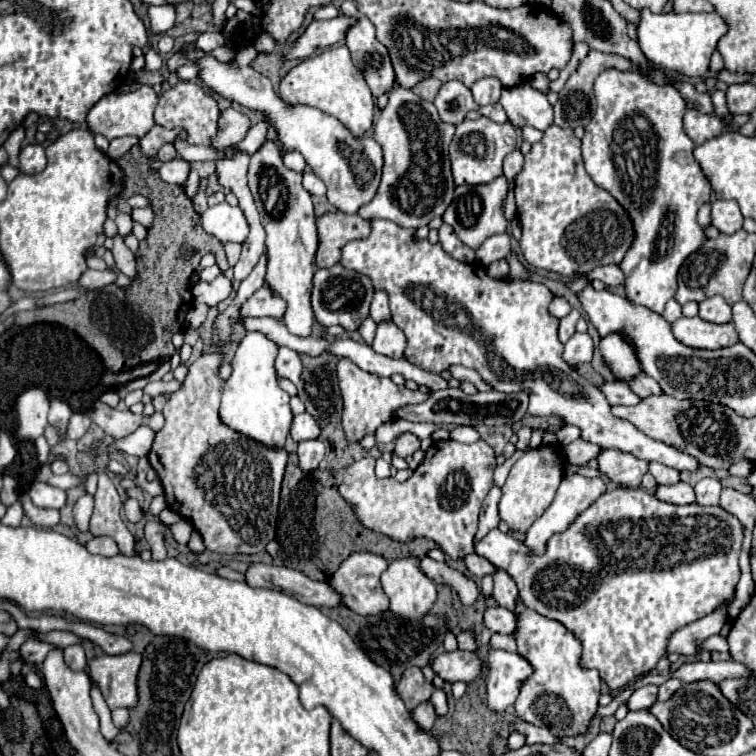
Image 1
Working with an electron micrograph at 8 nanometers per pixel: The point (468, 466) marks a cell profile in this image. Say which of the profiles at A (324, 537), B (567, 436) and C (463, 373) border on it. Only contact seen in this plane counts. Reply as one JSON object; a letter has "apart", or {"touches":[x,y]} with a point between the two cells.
{"A":{"touches":[374,529]},"B":"apart","C":"apart"}

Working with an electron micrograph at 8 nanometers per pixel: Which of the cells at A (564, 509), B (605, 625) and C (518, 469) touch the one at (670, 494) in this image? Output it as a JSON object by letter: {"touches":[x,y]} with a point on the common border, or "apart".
{"A":"apart","B":{"touches":[669,502]},"C":"apart"}

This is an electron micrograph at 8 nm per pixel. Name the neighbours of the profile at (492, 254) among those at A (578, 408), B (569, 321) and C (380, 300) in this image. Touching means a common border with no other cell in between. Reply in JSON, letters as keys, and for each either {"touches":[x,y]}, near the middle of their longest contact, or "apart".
{"A":{"touches":[481,263]},"B":"apart","C":"apart"}

